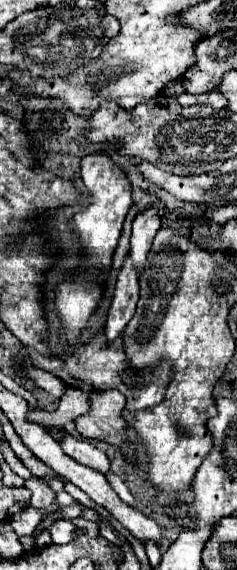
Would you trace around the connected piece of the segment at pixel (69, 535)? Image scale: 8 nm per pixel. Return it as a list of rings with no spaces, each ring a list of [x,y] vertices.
[[[61,519],[61,521],[57,521],[57,523],[51,525],[49,533],[51,533],[53,543],[69,543],[73,539],[73,535],[75,535],[75,529],[77,527],[73,525],[73,521]]]

